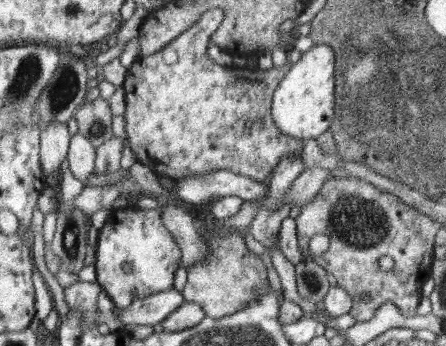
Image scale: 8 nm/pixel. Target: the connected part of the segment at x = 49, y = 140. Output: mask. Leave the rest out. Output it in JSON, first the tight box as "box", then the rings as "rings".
{"box":[41,123,72,174],"rings":[[[53,123],[41,132],[41,159],[45,174],[60,173],[60,166],[67,158],[72,137],[67,124]]]}

